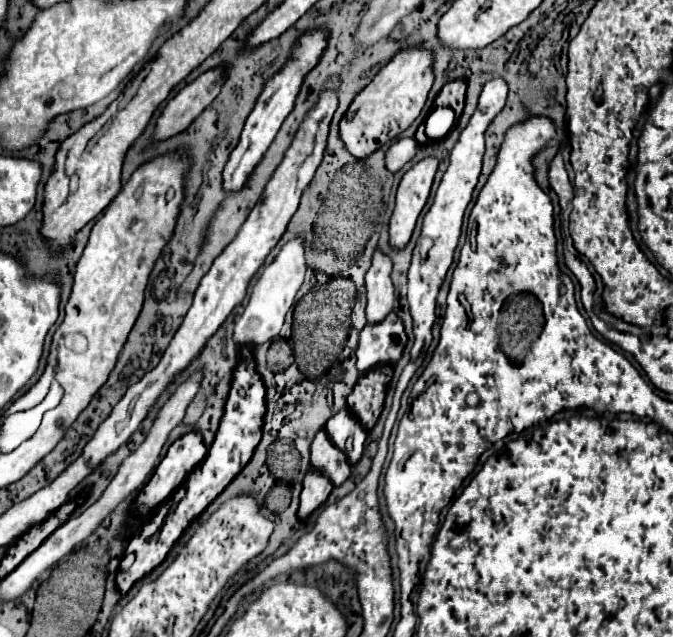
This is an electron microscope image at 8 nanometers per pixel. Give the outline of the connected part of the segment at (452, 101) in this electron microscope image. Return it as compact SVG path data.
M462 79L450 81L438 93L436 107L452 107L456 117L460 117L462 109L464 109L464 93L466 93L466 81L462 81Z

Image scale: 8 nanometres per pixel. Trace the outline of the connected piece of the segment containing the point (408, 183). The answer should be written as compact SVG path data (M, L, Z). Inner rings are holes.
M424 157L404 173L396 191L396 207L390 219L390 243L394 247L404 247L410 241L416 219L428 201L436 169L438 159Z

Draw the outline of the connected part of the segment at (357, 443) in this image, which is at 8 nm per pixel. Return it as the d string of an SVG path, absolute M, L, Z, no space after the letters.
M344 407L334 417L328 419L326 431L328 431L330 439L334 441L334 445L338 445L338 449L342 449L346 453L346 457L352 465L362 457L364 441L366 441L366 429L348 411L348 407Z

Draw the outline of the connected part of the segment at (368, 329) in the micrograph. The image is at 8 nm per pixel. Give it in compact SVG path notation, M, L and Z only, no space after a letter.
M394 311L382 323L376 325L368 323L360 331L360 343L356 349L358 371L364 373L378 365L396 363L402 355L404 345L406 345L404 325Z

